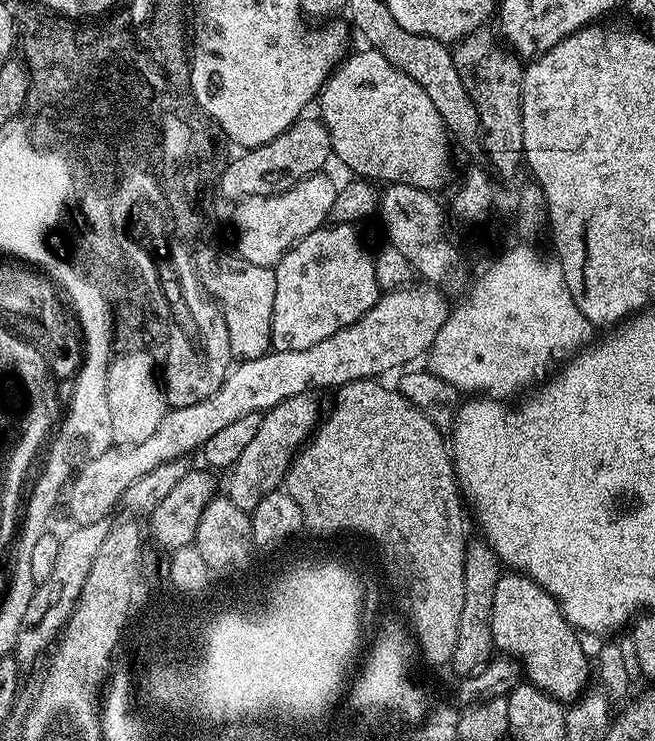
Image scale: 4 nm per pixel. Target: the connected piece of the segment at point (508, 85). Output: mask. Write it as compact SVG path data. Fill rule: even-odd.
M488 30L471 32L463 42L455 45L453 61L461 75L465 90L478 110L482 156L488 159L487 167L504 180L512 180L524 164L522 146L522 82L525 65Z

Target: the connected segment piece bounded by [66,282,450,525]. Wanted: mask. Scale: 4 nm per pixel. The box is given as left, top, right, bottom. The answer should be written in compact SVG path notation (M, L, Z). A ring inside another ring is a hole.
M413 282L407 288L383 293L376 304L370 306L370 310L362 314L362 318L358 318L358 322L338 330L338 334L330 334L330 338L322 338L322 342L318 342L315 346L310 346L306 350L282 350L281 352L270 350L265 356L259 356L253 360L240 360L229 371L220 389L210 394L210 398L194 406L182 406L165 411L162 422L158 422L158 430L154 430L154 434L146 438L145 444L135 448L135 451L128 451L128 453L119 451L116 454L101 456L95 463L89 464L88 468L75 473L66 492L68 512L76 519L73 521L77 525L82 525L108 520L111 517L112 507L123 501L124 492L130 486L130 482L142 478L142 474L150 474L150 470L154 470L154 466L162 466L162 462L187 457L189 455L187 452L192 452L195 448L196 451L203 449L204 443L214 438L218 430L230 426L230 422L238 422L238 418L246 418L246 414L251 412L263 414L284 400L294 398L303 392L311 393L316 390L312 388L339 390L355 380L384 378L387 372L392 372L395 368L403 369L408 366L403 366L403 364L418 359L420 355L423 357L431 349L434 338L438 338L438 330L442 330L442 326L450 315L447 298L449 299L441 289L433 285Z

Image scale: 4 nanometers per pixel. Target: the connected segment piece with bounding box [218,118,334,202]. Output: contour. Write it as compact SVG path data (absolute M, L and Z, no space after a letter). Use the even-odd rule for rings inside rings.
M301 118L278 134L270 142L257 148L241 151L240 157L229 159L228 167L220 174L219 195L231 202L239 202L247 196L275 196L278 192L289 192L307 176L317 175L329 159L333 159L332 139L324 121L319 118Z

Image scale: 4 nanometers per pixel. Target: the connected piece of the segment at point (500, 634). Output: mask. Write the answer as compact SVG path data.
M514 571L501 575L494 590L490 626L493 645L520 661L523 675L546 695L559 702L576 702L589 687L588 656L580 645L581 637L564 616L560 601L537 580Z

